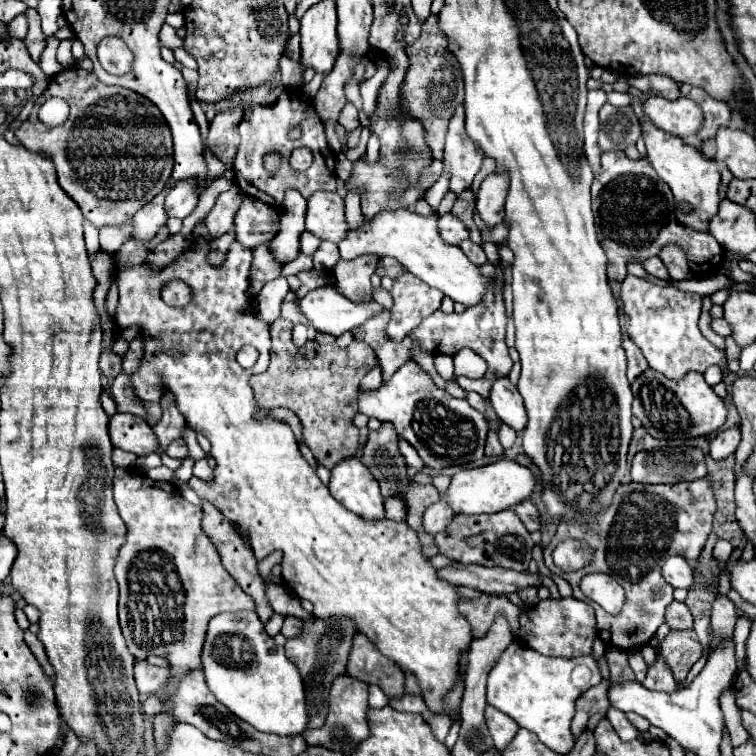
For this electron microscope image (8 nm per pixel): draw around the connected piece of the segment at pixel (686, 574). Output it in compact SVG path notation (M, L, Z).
M670 557L662 567L662 577L672 587L690 589L694 585L694 573L692 567L686 563L684 557Z

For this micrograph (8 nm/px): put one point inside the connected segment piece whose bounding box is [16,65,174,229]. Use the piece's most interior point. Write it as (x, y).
(111, 158)

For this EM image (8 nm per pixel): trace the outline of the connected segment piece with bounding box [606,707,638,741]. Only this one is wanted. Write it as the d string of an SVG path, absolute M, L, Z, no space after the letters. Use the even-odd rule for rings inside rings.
M610 707L610 711L606 713L606 717L610 719L612 727L616 729L616 733L618 733L624 741L632 741L632 739L638 737L638 729L636 729L628 719L626 719L626 715L624 715L622 711Z

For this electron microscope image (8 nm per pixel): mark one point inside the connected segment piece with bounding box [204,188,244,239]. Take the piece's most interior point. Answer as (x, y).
(219, 221)

